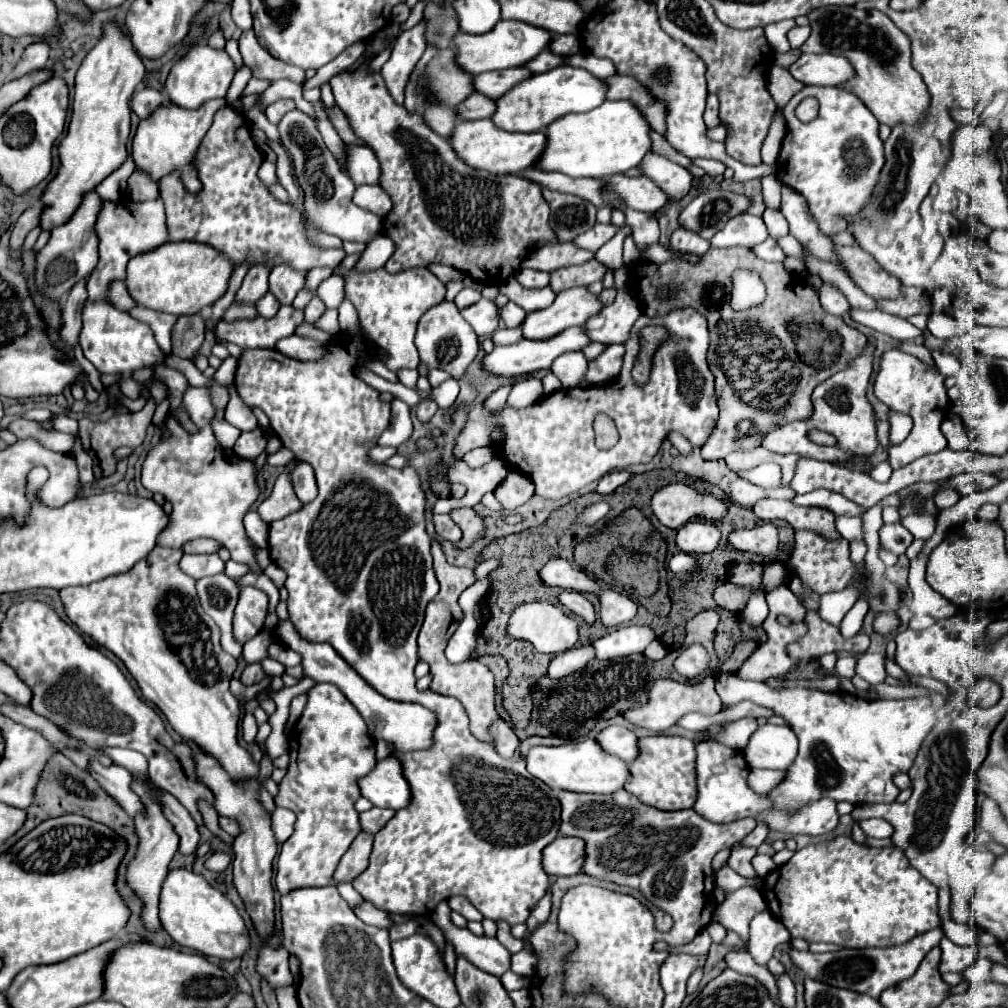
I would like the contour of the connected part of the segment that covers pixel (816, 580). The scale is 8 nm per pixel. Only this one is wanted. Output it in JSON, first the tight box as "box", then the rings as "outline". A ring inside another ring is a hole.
{"box":[787,532,855,594],"outline":[[[795,532],[795,548],[787,562],[787,568],[795,570],[795,574],[817,594],[843,590],[855,570],[849,560],[849,544],[845,538],[827,542],[821,536],[815,536],[815,532]]]}

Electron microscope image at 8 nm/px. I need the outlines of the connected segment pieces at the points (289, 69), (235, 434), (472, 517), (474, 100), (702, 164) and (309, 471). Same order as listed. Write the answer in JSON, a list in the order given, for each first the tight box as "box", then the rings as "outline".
[{"box":[239,32,305,84],"outline":[[[243,32],[239,38],[239,52],[243,56],[245,66],[251,70],[253,78],[259,80],[267,80],[267,82],[275,82],[281,78],[293,80],[297,84],[305,82],[305,70],[283,64],[281,60],[275,60],[267,50],[263,50],[259,46],[259,42],[255,40],[253,32]]]},{"box":[213,418,241,450],"outline":[[[217,418],[213,420],[213,432],[215,432],[219,444],[221,444],[225,450],[233,450],[235,442],[237,442],[237,438],[239,438],[239,434],[241,434],[235,426],[227,424],[227,420],[217,420]]]},{"box":[451,508,483,548],"outline":[[[461,508],[461,510],[453,510],[451,518],[461,526],[463,530],[463,540],[459,542],[459,548],[469,546],[481,532],[483,532],[483,516],[477,514],[475,510],[469,508]]]},{"box":[455,92,495,120],"outline":[[[479,92],[471,94],[463,104],[455,108],[459,120],[481,120],[481,118],[491,118],[495,112],[495,102]]]},{"box":[693,158,726,176],"outline":[[[695,158],[693,160],[693,164],[695,166],[699,166],[699,168],[703,168],[709,176],[721,176],[723,172],[725,172],[726,166],[723,166],[723,164],[719,164],[717,160],[703,160],[703,158]]]},{"box":[291,460,317,504],"outline":[[[297,460],[293,472],[291,472],[291,484],[295,488],[295,494],[297,498],[307,504],[311,500],[315,500],[317,496],[317,484],[315,484],[315,476],[313,476],[313,468],[303,462],[303,460]]]}]

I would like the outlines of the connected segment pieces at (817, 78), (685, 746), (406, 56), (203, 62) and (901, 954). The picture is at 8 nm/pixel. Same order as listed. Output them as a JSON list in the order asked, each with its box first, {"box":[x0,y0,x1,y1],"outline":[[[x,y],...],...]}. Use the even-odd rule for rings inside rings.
[{"box":[789,54,855,86],"outline":[[[803,54],[789,72],[795,80],[811,86],[839,86],[855,78],[851,62],[835,54]]]},{"box":[625,736,695,810],"outline":[[[649,736],[649,738],[639,738],[637,746],[639,754],[629,766],[631,778],[629,782],[625,782],[625,790],[635,798],[639,798],[643,804],[653,806],[657,810],[691,808],[691,804],[695,802],[695,742],[681,736]]]},{"box":[381,20,427,104],"outline":[[[421,20],[411,30],[405,30],[397,38],[393,52],[391,52],[391,58],[387,60],[387,64],[381,70],[381,76],[387,84],[387,90],[397,100],[397,104],[403,104],[403,98],[405,98],[403,90],[407,86],[407,80],[427,48],[425,30],[427,30],[427,20]]]},{"box":[165,44,235,110],"outline":[[[207,44],[193,46],[189,50],[189,54],[173,66],[173,70],[165,82],[165,94],[169,96],[169,100],[175,106],[195,110],[195,108],[201,108],[209,100],[225,98],[227,90],[233,82],[233,76],[235,76],[235,66],[225,50],[215,50]]]},{"box":[791,928,943,998],"outline":[[[935,928],[927,934],[915,936],[907,944],[897,944],[897,946],[887,946],[887,948],[855,948],[855,950],[843,948],[839,952],[827,952],[827,954],[791,950],[791,960],[799,970],[805,972],[805,976],[813,980],[821,980],[829,986],[853,990],[859,994],[869,994],[871,998],[879,998],[883,990],[907,980],[907,976],[913,976],[923,956],[927,954],[927,950],[937,946],[941,938],[943,938],[943,932]]]}]

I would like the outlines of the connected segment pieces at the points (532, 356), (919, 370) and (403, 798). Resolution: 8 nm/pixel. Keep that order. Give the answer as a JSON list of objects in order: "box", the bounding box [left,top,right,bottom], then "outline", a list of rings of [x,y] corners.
[{"box":[481,326,591,378],"outline":[[[573,326],[563,330],[561,334],[553,336],[551,340],[521,340],[517,344],[511,346],[495,346],[493,352],[485,354],[481,368],[489,374],[489,376],[497,376],[497,378],[519,378],[519,376],[529,376],[537,370],[547,370],[551,368],[553,360],[557,356],[561,356],[563,352],[571,352],[571,350],[581,350],[585,344],[589,344],[591,340],[585,336],[581,326]]]},{"box":[875,349,949,470],"outline":[[[898,349],[889,350],[881,356],[881,370],[875,380],[875,396],[885,402],[893,412],[907,414],[913,420],[913,428],[905,442],[901,442],[899,446],[891,446],[889,450],[889,462],[893,470],[909,464],[915,458],[935,454],[947,448],[947,440],[941,434],[939,426],[949,406],[949,398],[943,386],[943,376],[939,372],[929,370],[925,363],[911,354]]]},{"box":[359,756,411,810],"outline":[[[395,756],[379,760],[369,774],[359,778],[359,788],[361,796],[379,808],[401,810],[411,798],[407,782],[403,782],[401,764]]]}]

